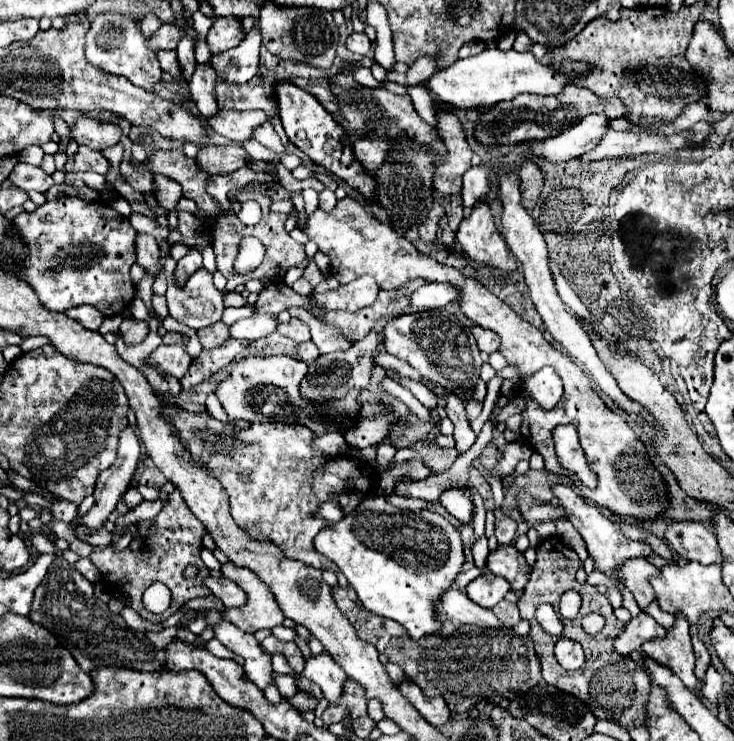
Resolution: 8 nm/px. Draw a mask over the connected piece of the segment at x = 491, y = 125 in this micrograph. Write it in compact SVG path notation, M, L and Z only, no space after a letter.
M567 85L559 95L521 95L511 101L501 101L495 107L491 107L479 121L475 129L475 137L483 145L513 145L521 141L533 141L533 139L547 139L563 133L565 129L573 127L579 119L591 115L591 113L605 113L609 119L617 119L625 113L623 101L617 99L603 99L593 95L589 89L581 85Z

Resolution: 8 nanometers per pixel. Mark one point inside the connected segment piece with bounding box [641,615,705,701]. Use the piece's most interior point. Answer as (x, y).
(675, 652)

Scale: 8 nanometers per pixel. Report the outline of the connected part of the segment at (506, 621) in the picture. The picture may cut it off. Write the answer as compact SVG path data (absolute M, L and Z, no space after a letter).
M501 601L497 607L493 607L493 613L499 617L499 621L505 625L505 627L513 627L521 621L519 617L519 609L515 603L509 603L509 601Z

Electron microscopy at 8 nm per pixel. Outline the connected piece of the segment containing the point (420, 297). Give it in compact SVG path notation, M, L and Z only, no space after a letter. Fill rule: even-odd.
M425 283L409 297L413 311L433 311L457 301L457 289L449 283Z

